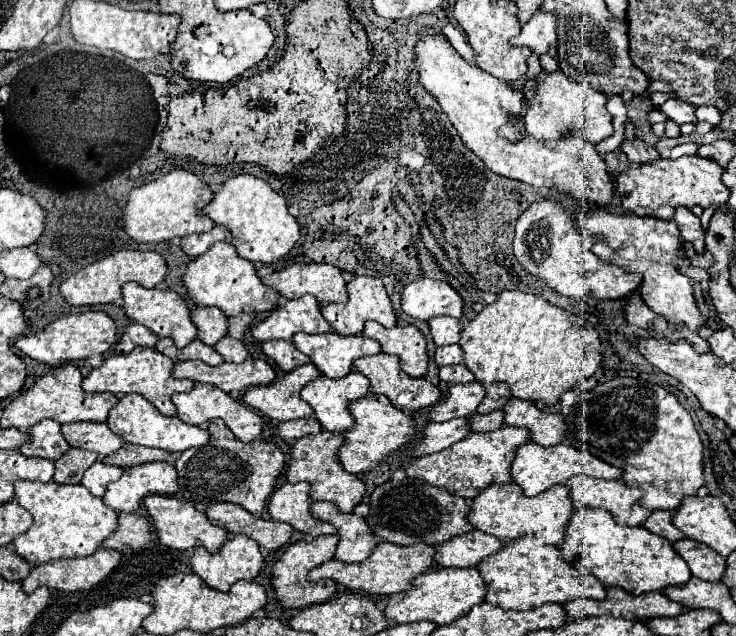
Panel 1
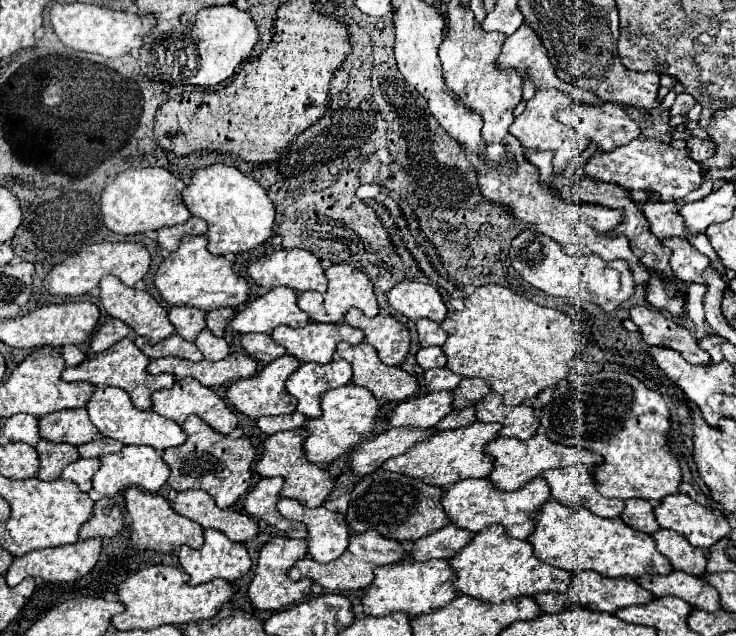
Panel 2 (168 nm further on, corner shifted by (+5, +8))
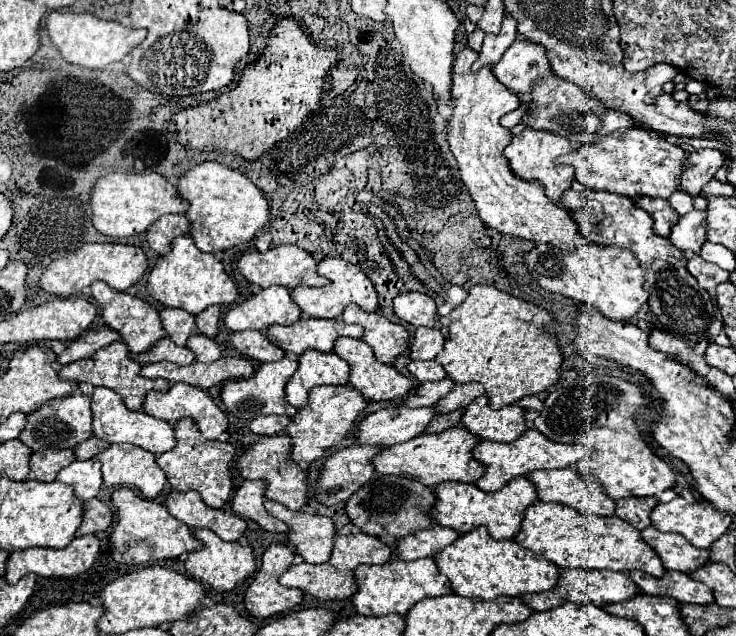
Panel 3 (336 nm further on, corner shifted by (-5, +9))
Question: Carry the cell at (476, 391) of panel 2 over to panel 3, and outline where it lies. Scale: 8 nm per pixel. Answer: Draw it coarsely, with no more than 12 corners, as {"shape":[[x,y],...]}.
{"shape":[[479,383],[455,385],[433,409],[451,413],[483,395]]}

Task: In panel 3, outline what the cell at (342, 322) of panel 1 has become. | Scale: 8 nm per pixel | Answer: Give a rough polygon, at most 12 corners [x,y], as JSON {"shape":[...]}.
{"shape":[[325,257],[329,285],[291,289],[307,317],[339,319],[343,307],[377,309],[359,267]]}

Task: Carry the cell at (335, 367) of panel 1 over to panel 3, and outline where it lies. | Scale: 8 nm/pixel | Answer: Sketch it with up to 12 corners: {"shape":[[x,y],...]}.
{"shape":[[299,319],[269,325],[267,339],[297,357],[331,351],[335,321]]}

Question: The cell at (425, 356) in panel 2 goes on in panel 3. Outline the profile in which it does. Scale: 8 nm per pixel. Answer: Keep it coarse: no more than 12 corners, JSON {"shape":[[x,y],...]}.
{"shape":[[411,361],[407,365],[419,383],[445,379],[439,363]]}

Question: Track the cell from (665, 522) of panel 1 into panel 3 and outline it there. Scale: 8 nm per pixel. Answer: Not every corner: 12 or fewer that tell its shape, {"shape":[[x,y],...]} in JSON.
{"shape":[[655,497],[615,501],[615,517],[635,529],[651,525]]}

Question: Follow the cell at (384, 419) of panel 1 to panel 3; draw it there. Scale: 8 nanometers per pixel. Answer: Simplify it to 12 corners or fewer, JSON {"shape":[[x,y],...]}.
{"shape":[[313,387],[291,417],[291,459],[311,463],[363,419],[353,387]]}

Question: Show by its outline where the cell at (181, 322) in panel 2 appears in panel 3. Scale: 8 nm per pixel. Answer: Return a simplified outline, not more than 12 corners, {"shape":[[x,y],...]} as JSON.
{"shape":[[161,309],[167,337],[183,347],[195,331],[195,317],[183,309]]}

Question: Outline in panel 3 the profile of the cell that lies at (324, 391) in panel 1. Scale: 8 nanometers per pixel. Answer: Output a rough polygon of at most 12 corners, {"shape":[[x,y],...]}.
{"shape":[[305,351],[285,385],[303,407],[317,385],[347,385],[349,367],[335,353]]}

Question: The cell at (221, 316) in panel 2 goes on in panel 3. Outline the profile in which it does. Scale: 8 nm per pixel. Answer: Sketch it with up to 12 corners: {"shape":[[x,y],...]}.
{"shape":[[209,307],[195,315],[195,327],[207,337],[215,337],[223,317],[221,307]]}

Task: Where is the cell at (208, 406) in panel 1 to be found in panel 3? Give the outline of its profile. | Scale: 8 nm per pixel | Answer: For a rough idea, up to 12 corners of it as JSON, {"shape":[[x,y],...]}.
{"shape":[[173,383],[149,391],[147,415],[191,417],[205,439],[227,431],[227,415],[205,391]]}

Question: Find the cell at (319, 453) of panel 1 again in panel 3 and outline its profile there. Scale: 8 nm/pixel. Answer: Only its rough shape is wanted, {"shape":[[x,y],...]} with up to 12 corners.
{"shape":[[287,435],[261,437],[235,469],[265,481],[265,497],[299,511],[307,475]]}

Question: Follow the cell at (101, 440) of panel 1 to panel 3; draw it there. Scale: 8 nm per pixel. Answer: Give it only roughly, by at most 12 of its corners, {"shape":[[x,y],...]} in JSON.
{"shape":[[81,391],[27,415],[19,441],[31,451],[75,449],[91,437]]}

